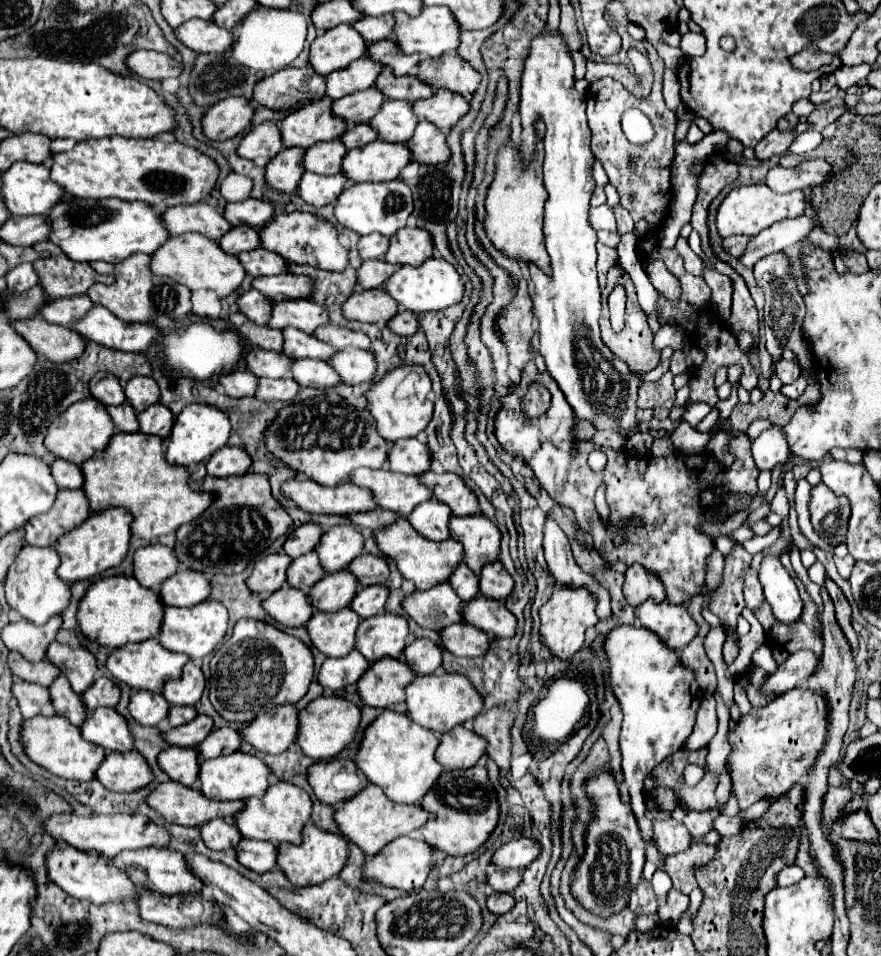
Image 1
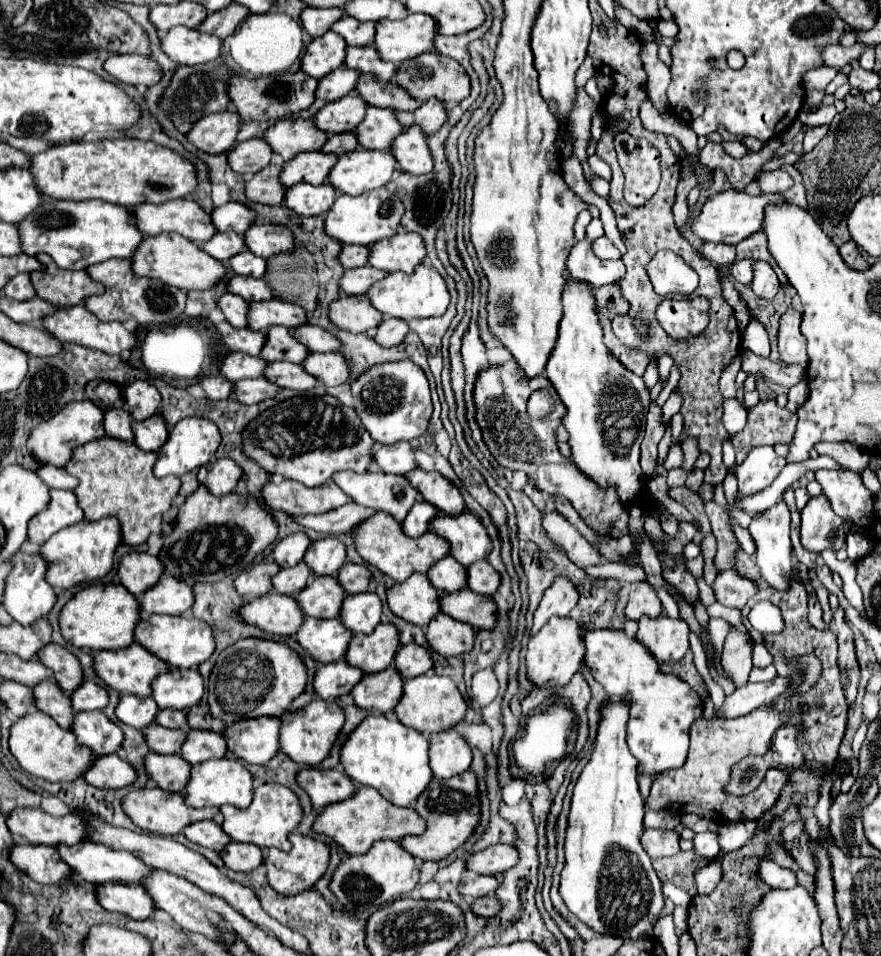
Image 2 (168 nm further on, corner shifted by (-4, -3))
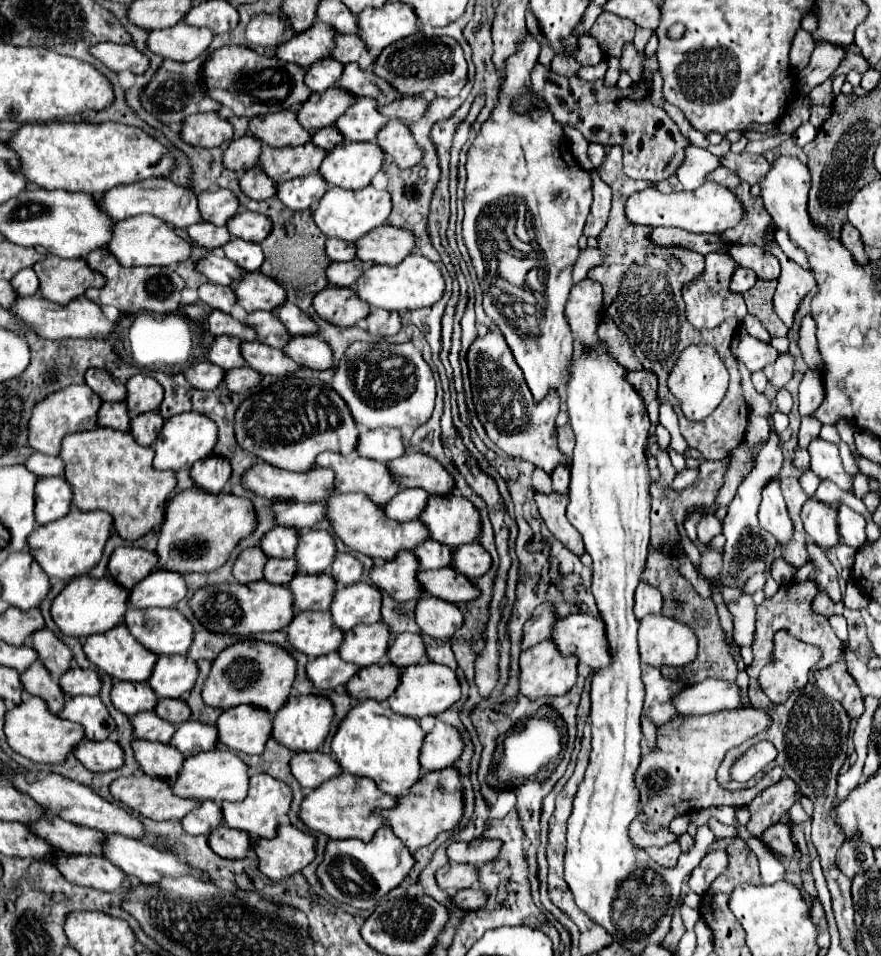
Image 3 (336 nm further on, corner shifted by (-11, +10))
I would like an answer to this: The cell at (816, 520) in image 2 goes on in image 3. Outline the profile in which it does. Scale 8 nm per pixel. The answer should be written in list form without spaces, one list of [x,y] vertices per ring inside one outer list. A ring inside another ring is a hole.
[[[809,499],[801,509],[801,521],[807,535],[819,545],[823,551],[829,551],[839,543],[835,507]]]

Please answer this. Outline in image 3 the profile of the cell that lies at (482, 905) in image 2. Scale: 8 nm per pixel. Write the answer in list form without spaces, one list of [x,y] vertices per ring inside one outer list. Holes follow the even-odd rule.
[[[463,889],[463,891],[457,891],[455,895],[451,895],[451,899],[453,899],[453,905],[457,905],[459,909],[475,911],[485,905],[487,895],[479,889]]]

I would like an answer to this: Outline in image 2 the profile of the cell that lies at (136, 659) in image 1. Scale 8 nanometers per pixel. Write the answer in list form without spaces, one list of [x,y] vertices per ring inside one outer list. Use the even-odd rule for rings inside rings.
[[[140,644],[122,650],[104,650],[94,656],[96,674],[120,694],[134,694],[146,698],[152,694],[152,680],[170,666],[156,660],[152,652],[144,652]]]

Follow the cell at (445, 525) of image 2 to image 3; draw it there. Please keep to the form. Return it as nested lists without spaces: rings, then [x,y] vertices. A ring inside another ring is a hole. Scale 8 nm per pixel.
[[[431,495],[427,507],[419,515],[419,521],[427,527],[429,537],[447,545],[457,547],[473,543],[479,537],[479,511],[473,503],[461,495]]]

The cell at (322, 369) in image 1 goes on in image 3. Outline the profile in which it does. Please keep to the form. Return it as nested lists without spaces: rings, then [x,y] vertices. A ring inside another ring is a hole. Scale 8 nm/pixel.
[[[243,341],[243,347],[239,347],[239,349],[241,349],[245,363],[251,369],[259,371],[261,375],[285,375],[287,371],[301,367],[301,365],[293,363],[293,359],[289,359],[281,349],[267,347],[265,343]]]

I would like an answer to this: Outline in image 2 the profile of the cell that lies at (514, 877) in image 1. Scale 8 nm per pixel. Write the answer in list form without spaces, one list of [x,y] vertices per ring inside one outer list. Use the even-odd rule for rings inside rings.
[[[468,870],[458,890],[466,900],[476,900],[482,896],[492,896],[496,892],[496,884],[500,884],[496,876],[484,876],[484,874]]]

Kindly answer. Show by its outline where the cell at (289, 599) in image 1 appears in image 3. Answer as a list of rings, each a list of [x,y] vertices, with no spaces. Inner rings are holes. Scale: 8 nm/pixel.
[[[231,581],[205,585],[195,591],[195,595],[189,599],[187,605],[207,631],[223,633],[223,635],[227,633],[241,635],[241,637],[255,635],[255,633],[283,631],[295,615],[291,591],[285,585],[271,585],[267,581],[255,581],[249,585],[231,583]]]

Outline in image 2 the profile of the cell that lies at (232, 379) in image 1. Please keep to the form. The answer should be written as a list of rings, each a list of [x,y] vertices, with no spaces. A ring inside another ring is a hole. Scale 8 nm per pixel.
[[[220,374],[204,378],[204,380],[200,380],[200,384],[206,390],[206,396],[210,400],[222,400],[222,398],[230,398],[232,396],[232,384],[234,382],[224,380],[224,376],[220,376]]]

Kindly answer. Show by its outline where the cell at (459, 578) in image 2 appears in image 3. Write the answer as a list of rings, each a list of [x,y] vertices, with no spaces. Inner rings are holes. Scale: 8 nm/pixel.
[[[425,539],[413,549],[413,555],[421,569],[441,569],[451,563],[451,551],[441,543],[435,543],[435,539]]]

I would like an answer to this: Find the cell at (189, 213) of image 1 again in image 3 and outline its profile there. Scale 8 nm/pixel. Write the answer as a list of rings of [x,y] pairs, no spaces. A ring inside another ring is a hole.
[[[165,177],[163,179],[143,179],[141,183],[127,183],[123,187],[113,187],[111,191],[105,191],[101,197],[97,197],[97,203],[101,211],[105,211],[113,221],[129,219],[141,213],[155,215],[171,227],[189,227],[201,221],[199,207],[197,207],[197,195],[189,187],[175,185]]]

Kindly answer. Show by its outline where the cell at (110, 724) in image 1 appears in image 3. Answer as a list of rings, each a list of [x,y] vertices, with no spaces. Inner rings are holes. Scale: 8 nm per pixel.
[[[89,695],[71,697],[67,699],[59,717],[79,723],[87,739],[97,739],[97,741],[107,739],[115,731],[115,723],[99,697],[89,697]]]

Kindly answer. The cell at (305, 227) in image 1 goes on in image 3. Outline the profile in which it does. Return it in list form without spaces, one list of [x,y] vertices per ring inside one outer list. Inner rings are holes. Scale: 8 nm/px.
[[[243,211],[243,213],[233,215],[227,221],[227,229],[231,231],[233,237],[241,237],[243,241],[259,243],[269,235],[271,219],[267,219],[265,215],[259,215],[259,213]]]

